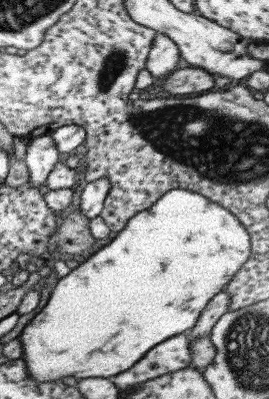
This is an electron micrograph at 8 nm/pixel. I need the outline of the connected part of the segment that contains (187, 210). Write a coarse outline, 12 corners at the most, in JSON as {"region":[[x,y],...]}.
{"region":[[167,191],[60,278],[28,377],[108,378],[194,327],[252,254]]}

